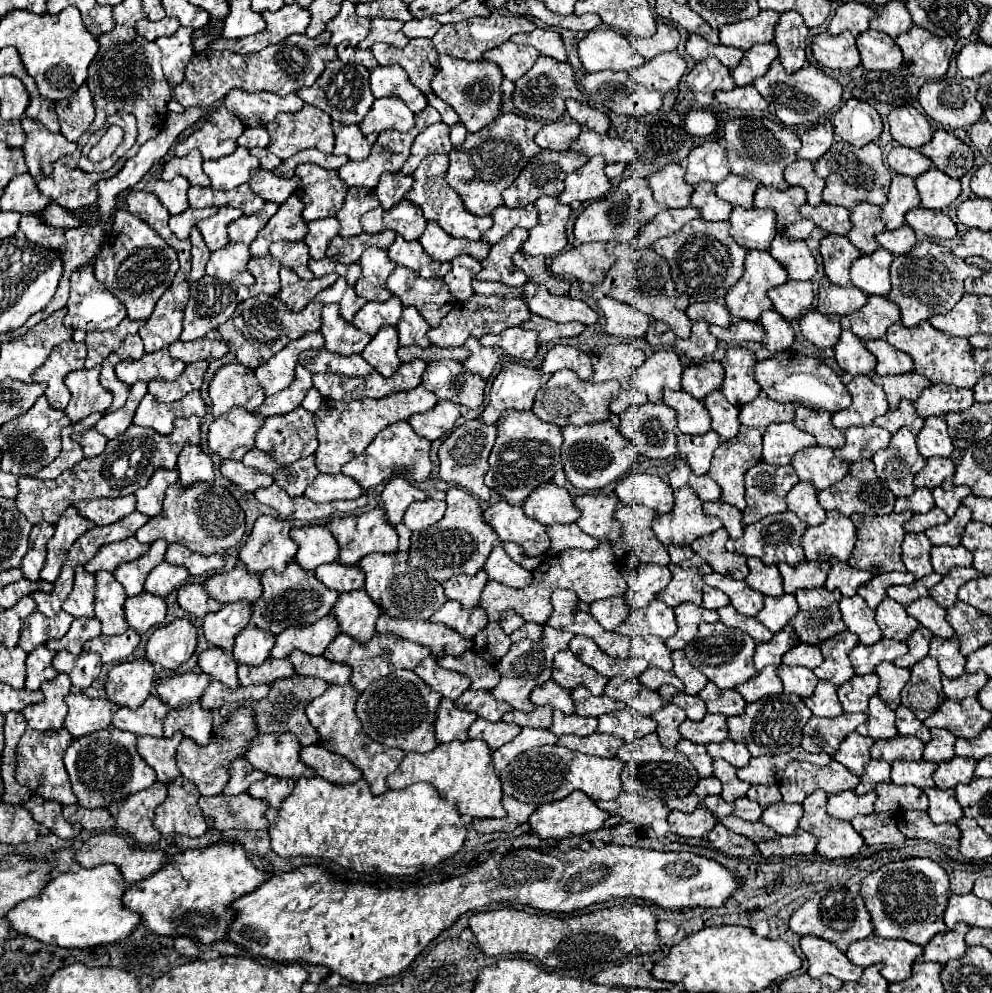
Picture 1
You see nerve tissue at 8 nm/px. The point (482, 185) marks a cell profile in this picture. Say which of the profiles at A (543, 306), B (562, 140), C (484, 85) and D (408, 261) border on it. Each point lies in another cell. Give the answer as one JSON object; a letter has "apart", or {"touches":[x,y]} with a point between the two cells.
{"A":"apart","B":{"touches":[535,137]},"C":{"touches":[485,125]},"D":"apart"}

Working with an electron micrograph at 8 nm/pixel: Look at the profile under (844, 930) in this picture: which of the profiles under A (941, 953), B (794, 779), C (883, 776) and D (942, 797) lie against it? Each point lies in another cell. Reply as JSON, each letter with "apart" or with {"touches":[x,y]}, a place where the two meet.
{"A":"apart","B":"apart","C":"apart","D":"apart"}

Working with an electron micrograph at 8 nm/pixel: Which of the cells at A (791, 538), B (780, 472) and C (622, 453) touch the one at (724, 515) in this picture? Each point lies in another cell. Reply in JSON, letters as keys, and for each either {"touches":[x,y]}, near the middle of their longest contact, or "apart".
{"A":{"touches":[740,536]},"B":{"touches":[741,519]},"C":"apart"}

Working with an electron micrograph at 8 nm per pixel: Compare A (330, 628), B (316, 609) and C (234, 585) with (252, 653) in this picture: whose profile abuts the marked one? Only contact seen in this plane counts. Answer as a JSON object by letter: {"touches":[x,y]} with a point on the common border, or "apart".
{"A":{"touches":[272,646]},"B":{"touches":[262,629]},"C":"apart"}

